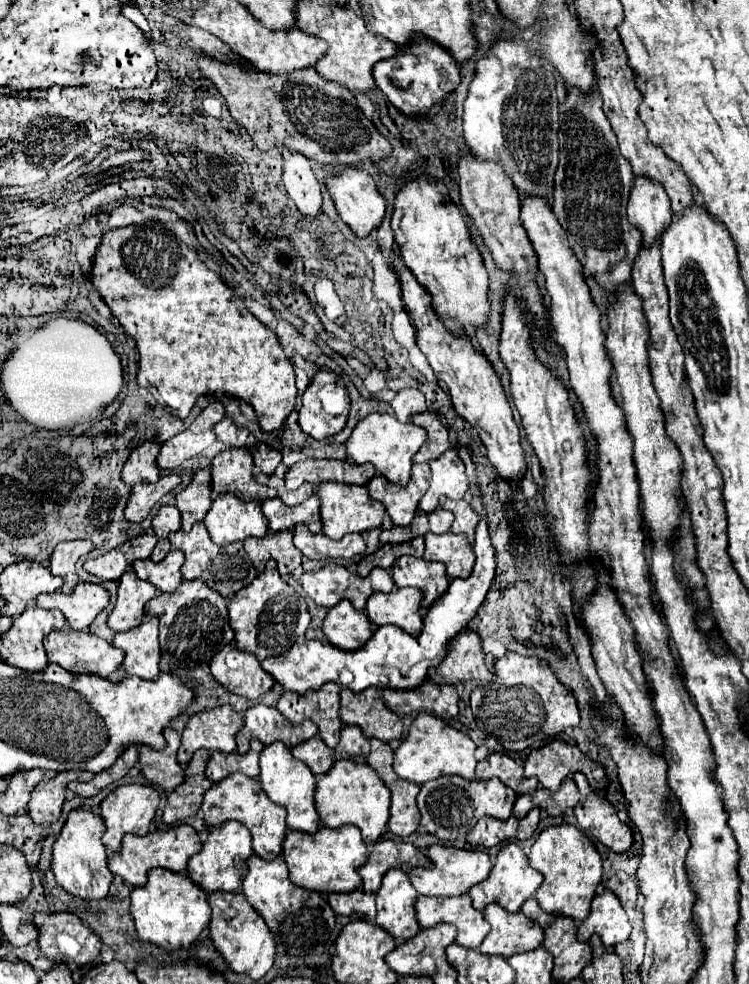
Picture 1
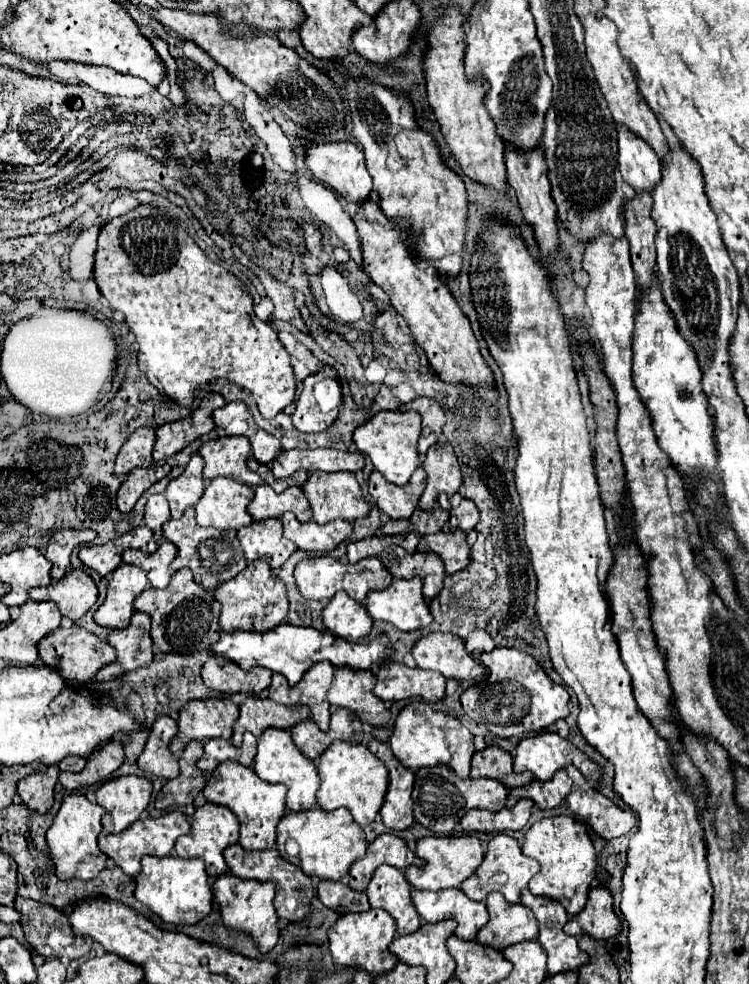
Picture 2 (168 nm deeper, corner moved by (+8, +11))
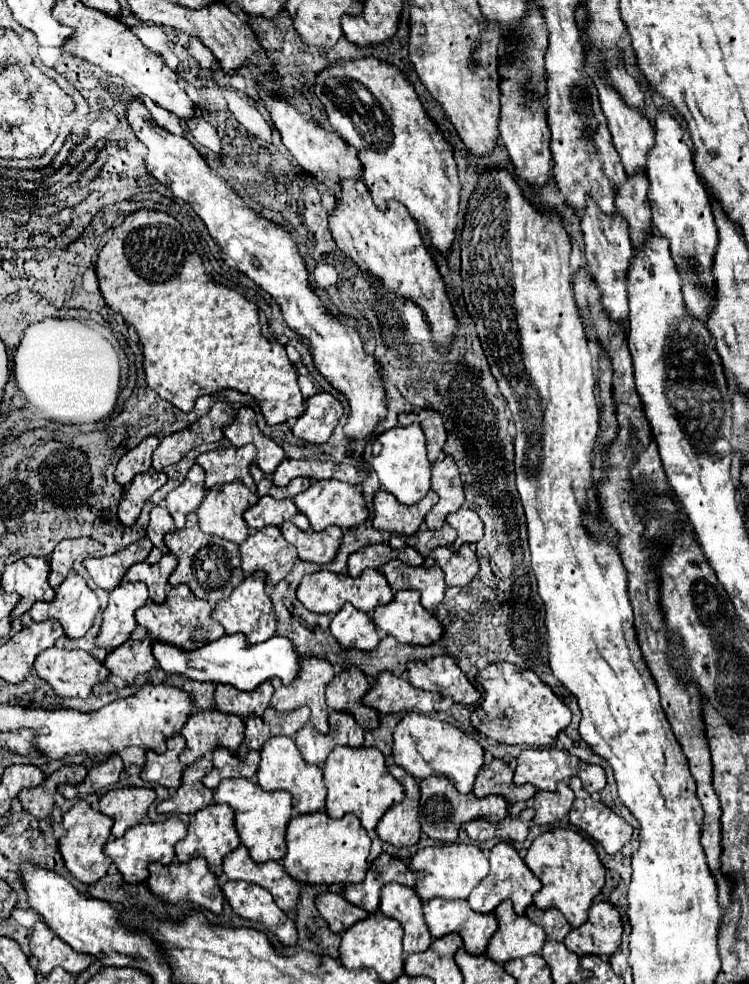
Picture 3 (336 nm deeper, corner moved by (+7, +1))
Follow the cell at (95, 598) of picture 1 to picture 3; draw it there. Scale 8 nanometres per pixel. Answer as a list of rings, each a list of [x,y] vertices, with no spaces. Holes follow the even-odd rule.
[[[68,575],[64,583],[56,589],[56,599],[52,603],[38,601],[30,609],[32,621],[56,619],[60,621],[64,635],[78,639],[84,637],[92,627],[96,613],[100,611],[100,603],[96,593],[86,585],[80,575]]]

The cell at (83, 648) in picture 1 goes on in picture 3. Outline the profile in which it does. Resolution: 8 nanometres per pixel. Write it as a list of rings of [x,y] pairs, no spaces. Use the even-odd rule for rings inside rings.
[[[52,647],[44,653],[40,653],[40,657],[36,657],[36,661],[34,661],[34,671],[60,697],[86,699],[92,693],[92,687],[96,683],[104,683],[108,679],[108,669],[104,669],[104,663],[96,661],[90,653],[86,653],[86,651],[66,651],[66,649],[58,649],[58,647]]]

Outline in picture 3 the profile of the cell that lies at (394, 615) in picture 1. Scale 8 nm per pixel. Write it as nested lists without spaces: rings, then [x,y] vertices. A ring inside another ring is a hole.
[[[416,591],[396,593],[392,603],[376,607],[370,617],[380,631],[408,645],[432,645],[444,635],[444,625],[420,605]]]

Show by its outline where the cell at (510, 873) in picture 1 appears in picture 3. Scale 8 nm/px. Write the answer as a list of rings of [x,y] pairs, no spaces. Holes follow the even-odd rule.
[[[498,843],[490,851],[490,873],[472,891],[472,895],[468,897],[468,903],[472,909],[476,909],[480,913],[492,913],[504,899],[510,899],[516,907],[516,913],[524,915],[526,909],[532,905],[534,893],[538,893],[540,889],[542,889],[540,879],[536,879],[536,875],[528,869],[528,865],[522,861],[518,851],[510,843]]]

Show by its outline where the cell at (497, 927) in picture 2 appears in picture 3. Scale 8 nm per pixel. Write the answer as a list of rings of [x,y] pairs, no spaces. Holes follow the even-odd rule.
[[[504,901],[496,907],[494,915],[500,921],[500,929],[488,943],[486,955],[496,963],[506,963],[516,957],[540,953],[546,933],[542,927],[532,923],[526,915],[518,915],[512,901]]]

